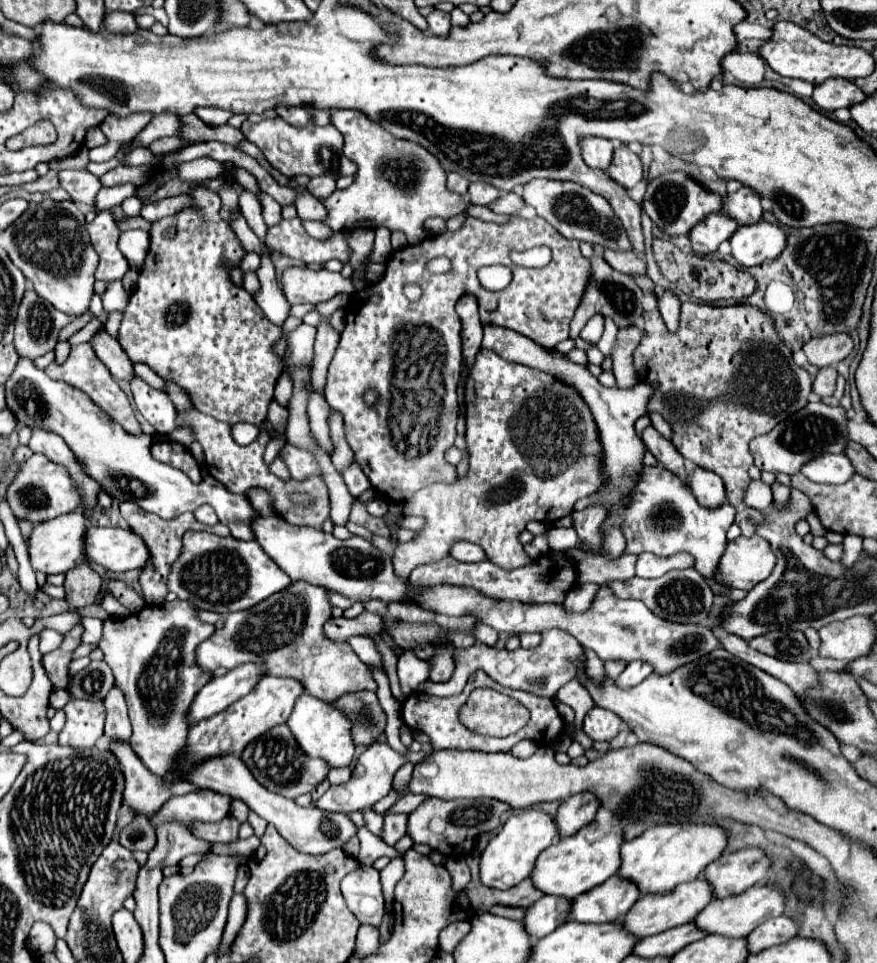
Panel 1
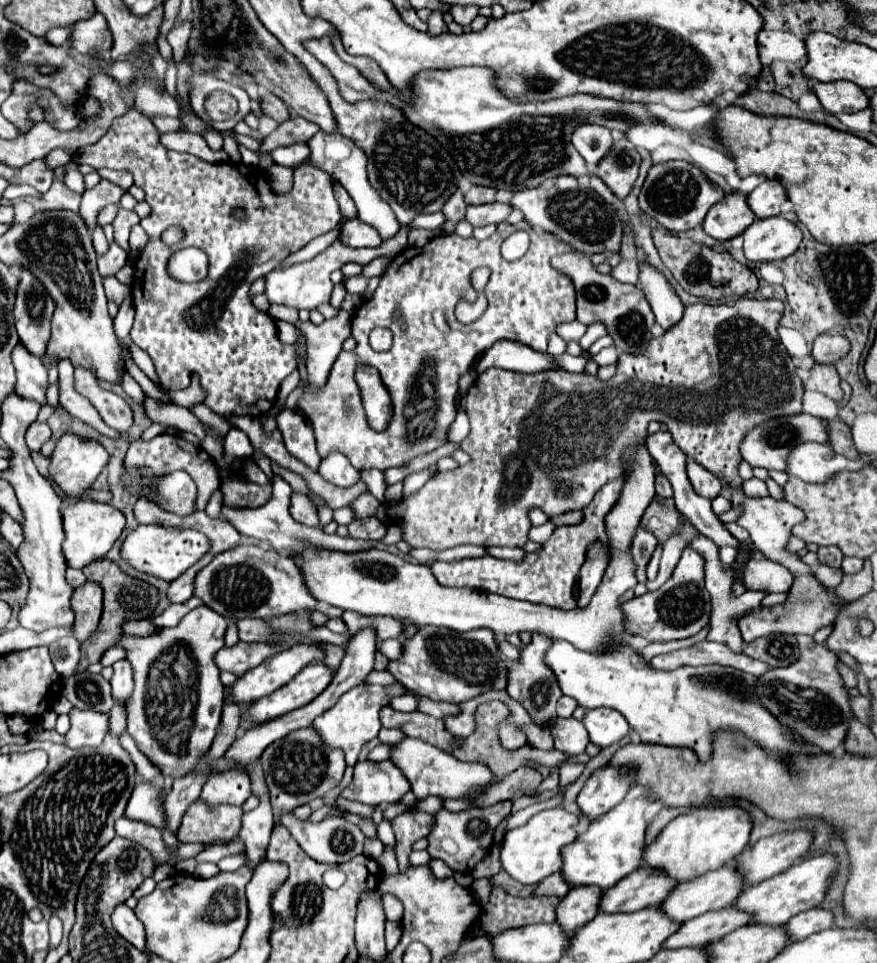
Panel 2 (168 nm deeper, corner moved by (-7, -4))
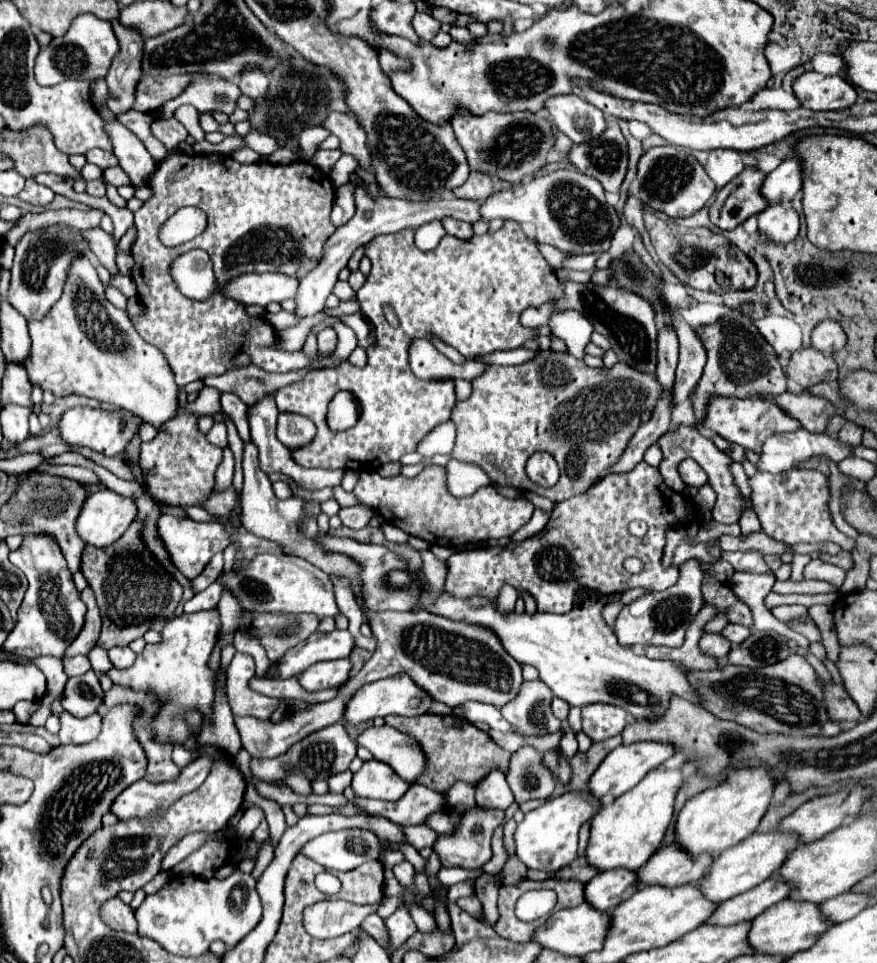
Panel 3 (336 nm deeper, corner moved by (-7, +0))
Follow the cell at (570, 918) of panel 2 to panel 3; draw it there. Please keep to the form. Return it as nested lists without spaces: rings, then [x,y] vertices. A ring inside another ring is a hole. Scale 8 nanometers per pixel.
[[[601,871],[585,885],[585,899],[599,911],[611,911],[639,891],[635,871]]]

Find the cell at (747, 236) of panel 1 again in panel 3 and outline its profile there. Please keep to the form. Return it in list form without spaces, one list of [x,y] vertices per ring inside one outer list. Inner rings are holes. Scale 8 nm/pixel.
[[[769,205],[757,215],[759,231],[769,235],[775,243],[789,243],[799,233],[799,215],[789,205]]]

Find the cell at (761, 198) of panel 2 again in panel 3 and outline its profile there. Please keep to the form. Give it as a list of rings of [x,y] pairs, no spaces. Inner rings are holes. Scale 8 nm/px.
[[[799,157],[785,159],[775,171],[771,171],[763,183],[763,197],[769,203],[791,201],[803,187],[803,165]]]

